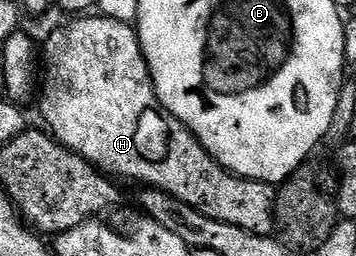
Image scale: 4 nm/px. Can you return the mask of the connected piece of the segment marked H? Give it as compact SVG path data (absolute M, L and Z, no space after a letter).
M80 16L75 20L69 21L72 22L69 26L64 26L61 30L54 31L45 40L44 50L42 46L42 85L38 90L38 103L40 102L40 114L44 117L45 124L43 123L43 125L46 127L47 133L51 134L57 142L60 142L65 149L72 150L75 154L81 154L91 166L96 167L100 171L101 175L111 175L116 180L125 178L128 182L141 182L139 184L141 187L166 192L182 204L190 204L190 208L202 212L202 216L210 216L222 224L234 224L238 228L242 228L247 234L271 235L276 228L277 187L267 182L255 182L249 178L237 178L230 171L223 170L208 155L206 148L202 148L200 141L161 104L160 97L157 96L156 89L152 86L152 75L148 73L148 61L144 59L144 50L140 46L140 36L136 33L135 29L129 23L119 22L118 20L103 16L95 16L96 18L88 17L92 16Z

